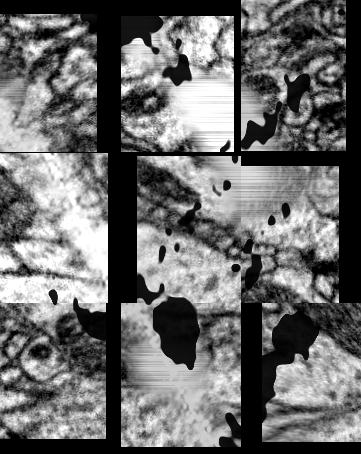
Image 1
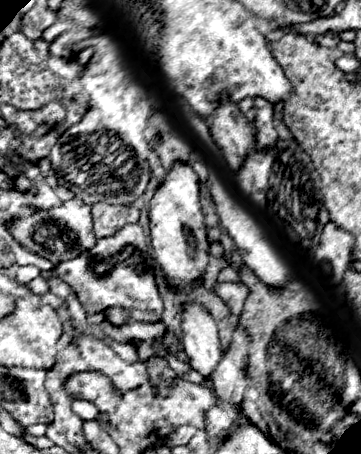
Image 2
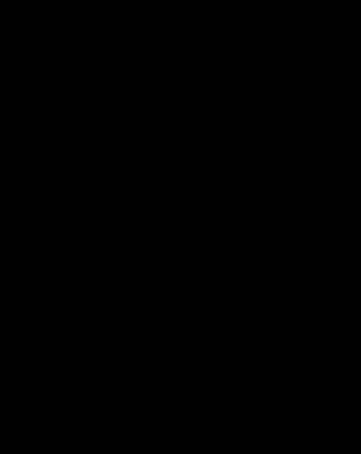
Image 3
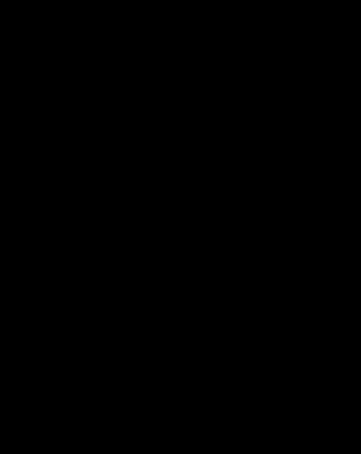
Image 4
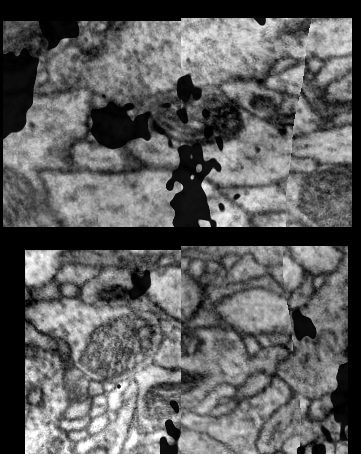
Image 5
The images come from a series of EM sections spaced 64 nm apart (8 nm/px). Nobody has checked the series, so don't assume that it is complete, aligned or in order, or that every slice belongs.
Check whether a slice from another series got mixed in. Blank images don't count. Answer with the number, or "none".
none

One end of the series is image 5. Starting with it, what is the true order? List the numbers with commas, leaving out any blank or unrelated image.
5, 2, 1

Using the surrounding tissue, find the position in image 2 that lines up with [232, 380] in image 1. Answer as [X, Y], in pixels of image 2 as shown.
[251, 66]

